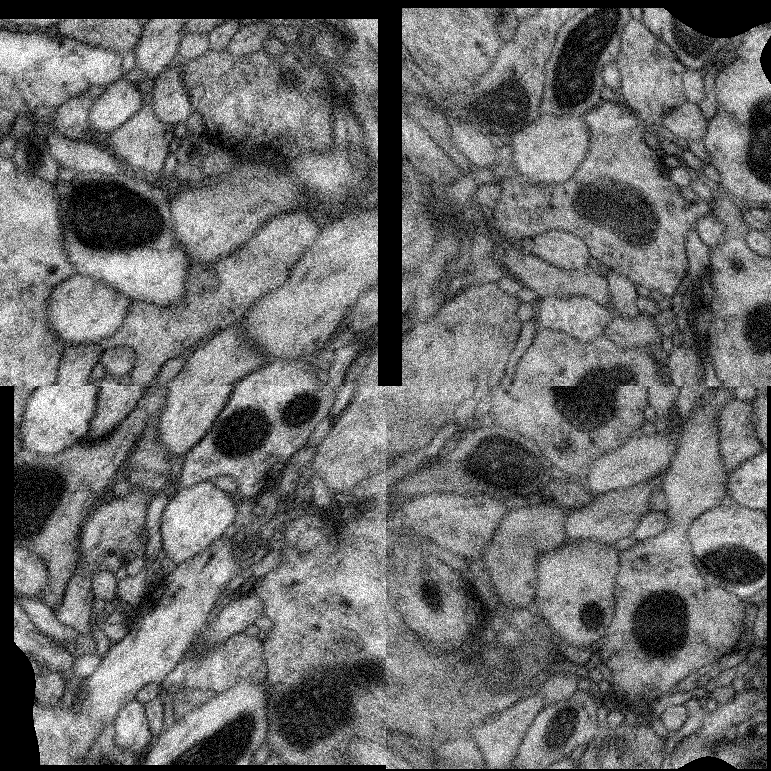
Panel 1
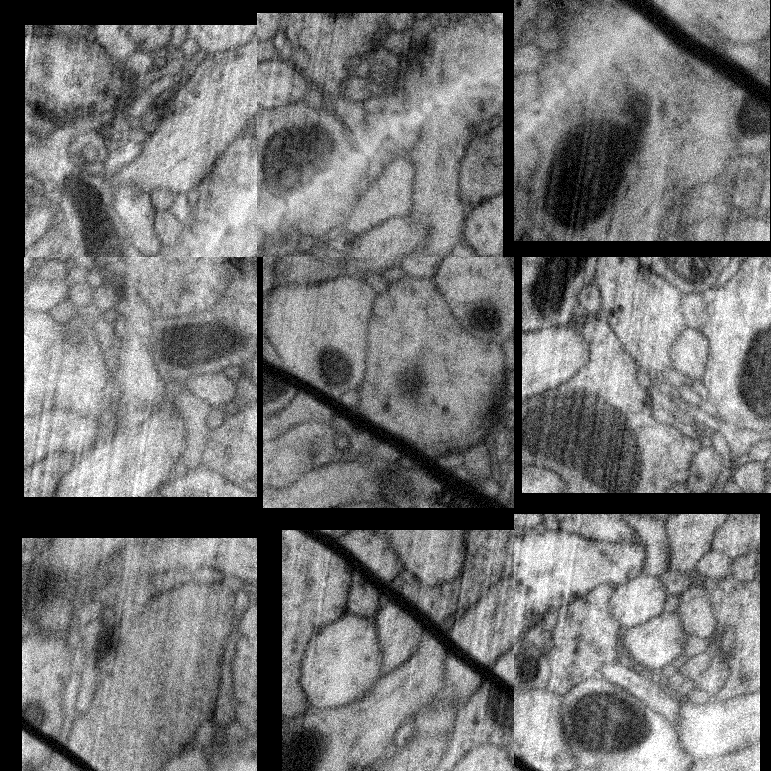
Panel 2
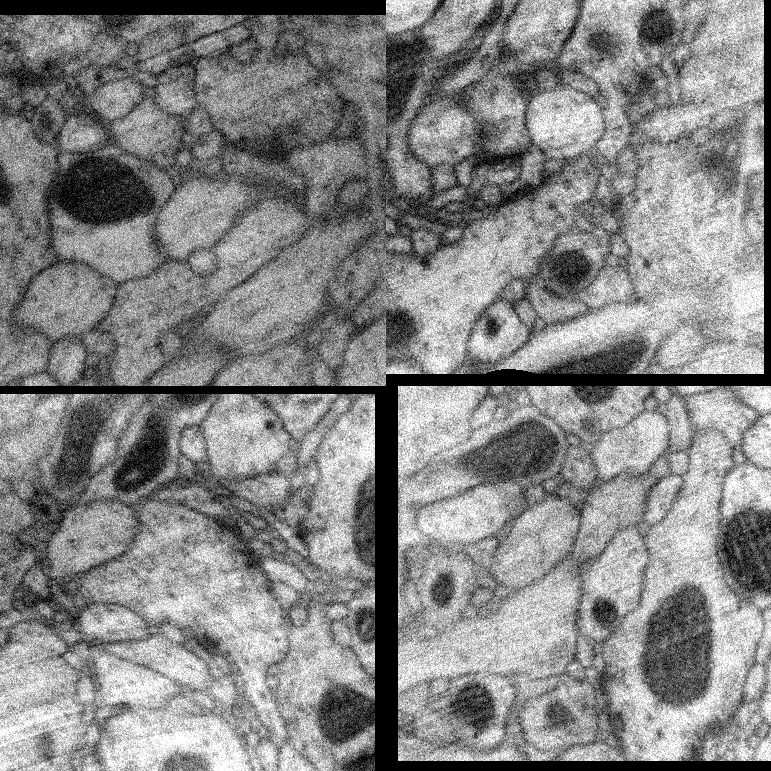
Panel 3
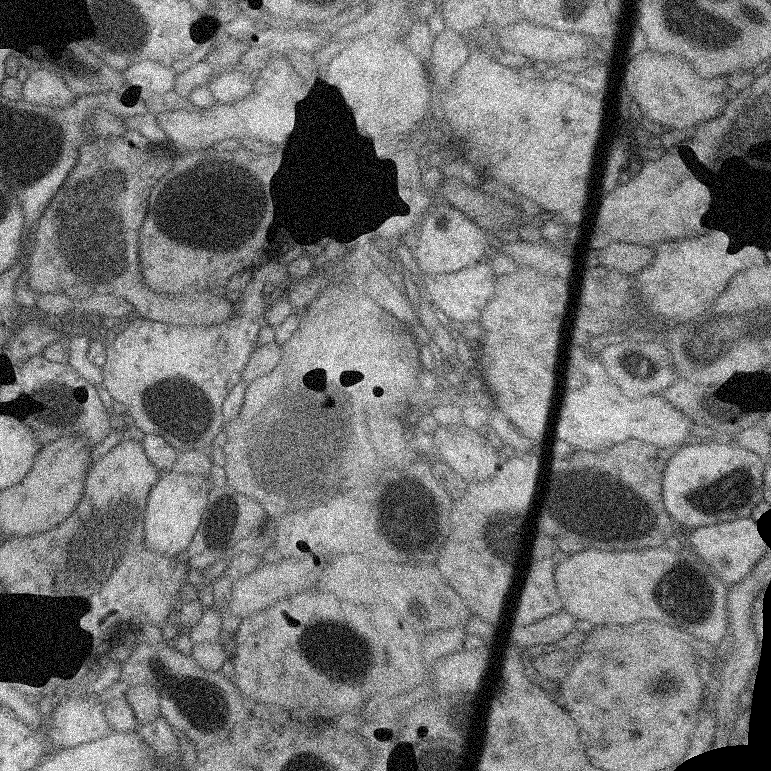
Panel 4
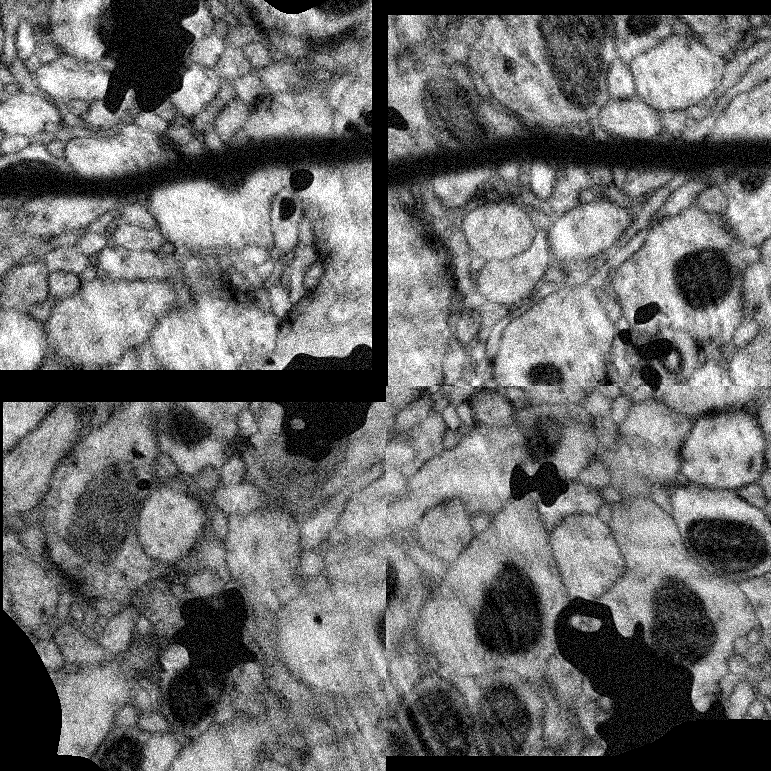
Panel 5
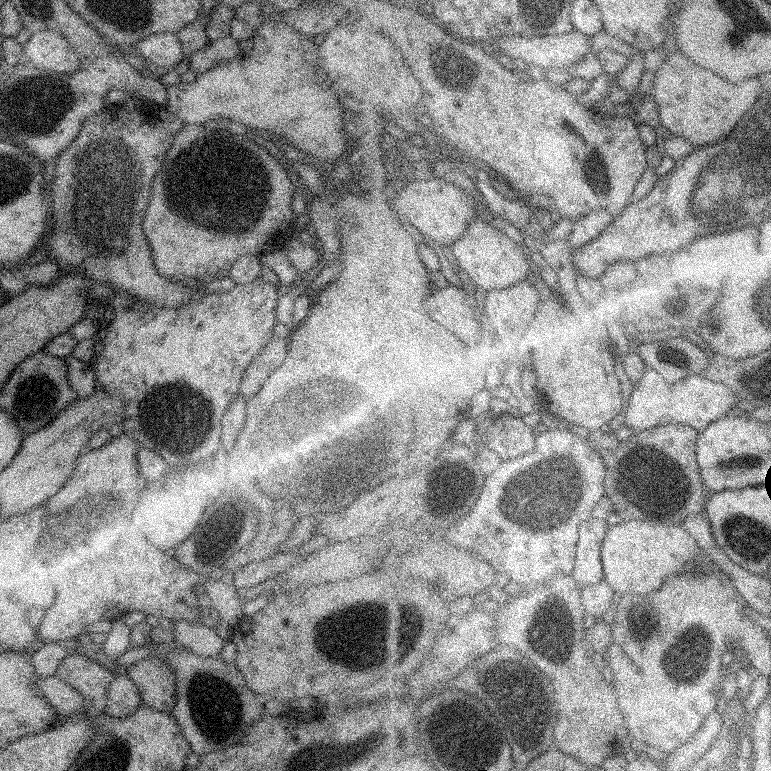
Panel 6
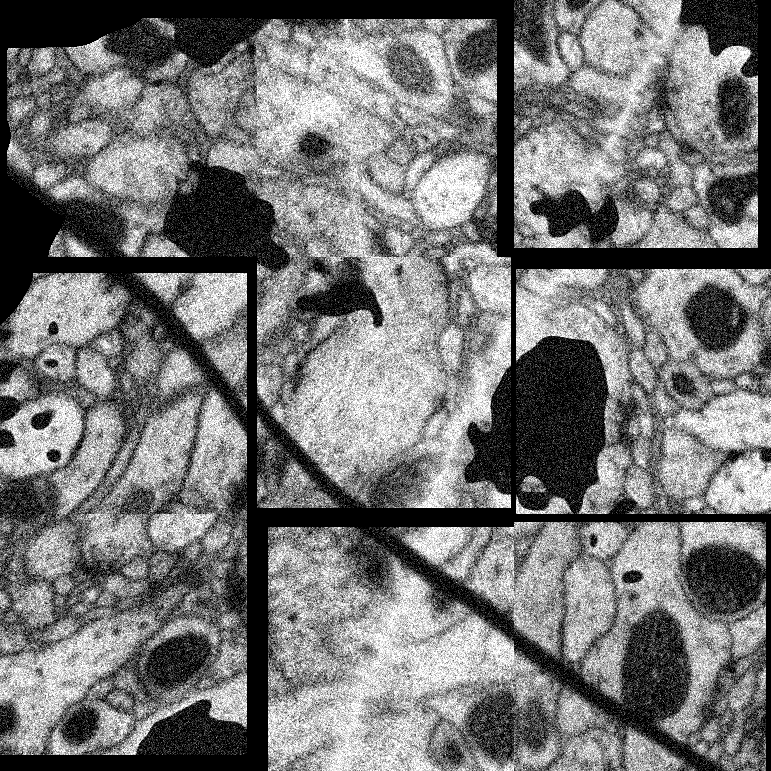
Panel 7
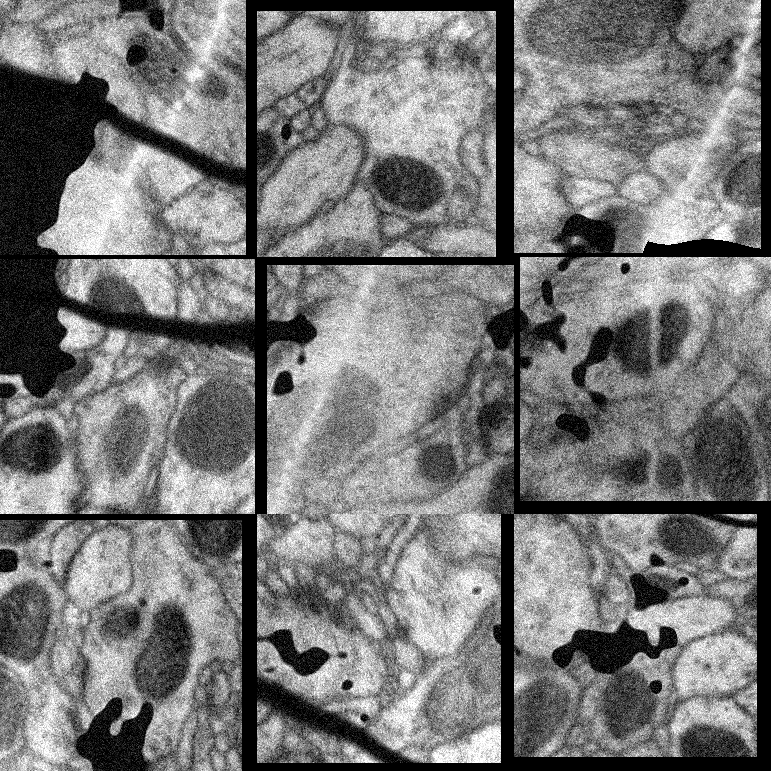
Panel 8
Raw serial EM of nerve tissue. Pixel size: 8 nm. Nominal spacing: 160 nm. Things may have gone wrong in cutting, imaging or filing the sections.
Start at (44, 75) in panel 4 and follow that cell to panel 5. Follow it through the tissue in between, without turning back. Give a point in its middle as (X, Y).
(66, 79)

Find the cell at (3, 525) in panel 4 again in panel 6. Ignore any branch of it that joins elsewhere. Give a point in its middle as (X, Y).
(46, 458)

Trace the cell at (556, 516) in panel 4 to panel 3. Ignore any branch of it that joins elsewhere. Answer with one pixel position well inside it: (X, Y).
(722, 411)

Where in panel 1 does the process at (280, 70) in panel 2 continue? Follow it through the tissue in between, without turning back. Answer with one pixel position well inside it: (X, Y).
(581, 317)

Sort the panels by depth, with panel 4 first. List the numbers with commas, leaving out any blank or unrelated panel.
4, 6, 8, 5, 7, 3, 1, 2

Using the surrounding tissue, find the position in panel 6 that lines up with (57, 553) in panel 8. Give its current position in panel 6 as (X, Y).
(584, 540)

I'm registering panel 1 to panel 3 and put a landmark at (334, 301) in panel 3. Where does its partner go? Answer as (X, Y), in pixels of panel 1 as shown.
(341, 322)

